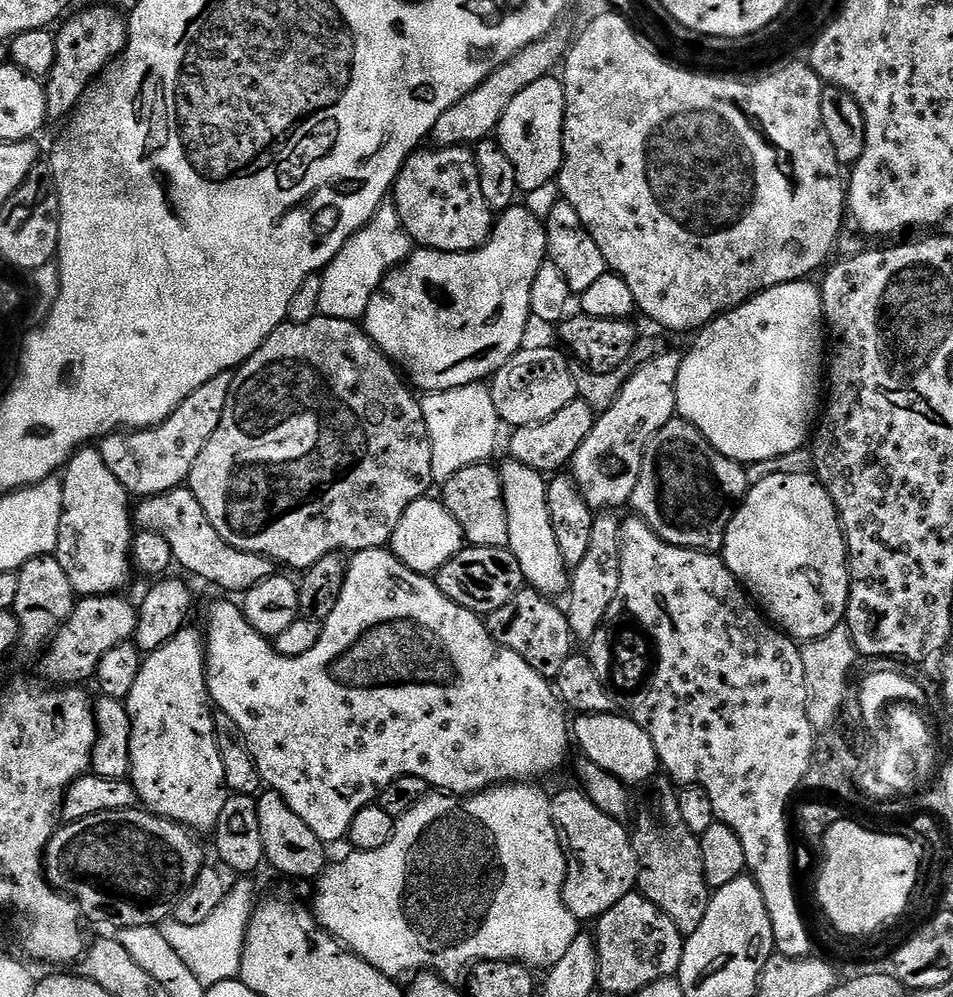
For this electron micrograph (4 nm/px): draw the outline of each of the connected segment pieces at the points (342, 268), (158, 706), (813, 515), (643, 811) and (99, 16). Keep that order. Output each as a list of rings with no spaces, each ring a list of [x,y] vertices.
[[[391,202],[381,204],[372,215],[371,222],[346,241],[320,276],[322,294],[318,294],[319,315],[359,321],[370,306],[370,298],[380,289],[384,277],[393,268],[400,267],[413,251],[414,242],[400,221],[396,205]]]
[[[186,626],[178,634],[174,634],[174,638],[170,642],[166,642],[166,646],[162,646],[158,650],[147,653],[143,657],[140,669],[138,670],[138,678],[134,681],[134,690],[130,690],[126,701],[128,717],[130,718],[130,779],[134,790],[136,791],[136,799],[147,811],[153,816],[162,816],[166,820],[172,820],[175,824],[182,824],[185,828],[191,828],[197,833],[211,833],[215,829],[218,822],[218,814],[222,814],[222,806],[226,799],[226,785],[224,783],[224,767],[222,766],[222,754],[220,753],[221,741],[216,741],[216,724],[212,721],[213,705],[210,703],[208,694],[208,673],[206,671],[206,636],[203,631],[200,632],[193,626]]]
[[[779,470],[757,484],[755,481],[726,530],[722,559],[737,580],[750,589],[763,611],[797,641],[820,640],[845,623],[848,611],[848,543],[844,540],[840,516],[827,488],[811,471]]]
[[[653,779],[641,791],[645,791],[640,796],[644,805],[636,812],[636,828],[631,829],[632,844],[640,862],[638,888],[680,927],[685,937],[690,937],[698,930],[702,918],[706,918],[710,889],[704,877],[700,837],[695,836],[682,818],[673,781],[660,779]]]
[[[100,4],[97,8],[88,8],[77,16],[71,16],[59,25],[60,32],[55,33],[54,66],[43,81],[46,106],[53,121],[63,121],[71,116],[93,80],[128,47],[128,21],[121,9]]]

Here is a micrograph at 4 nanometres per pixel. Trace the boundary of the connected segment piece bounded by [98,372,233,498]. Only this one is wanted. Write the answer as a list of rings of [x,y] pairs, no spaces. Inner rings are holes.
[[[232,372],[210,378],[206,386],[198,386],[198,390],[183,400],[170,418],[155,428],[117,430],[99,441],[98,447],[106,466],[110,466],[114,478],[122,482],[129,494],[136,498],[157,496],[181,487],[187,481],[198,454],[202,454],[202,446],[210,442],[210,434],[214,434],[218,422],[222,422],[222,410],[226,410],[232,378]]]

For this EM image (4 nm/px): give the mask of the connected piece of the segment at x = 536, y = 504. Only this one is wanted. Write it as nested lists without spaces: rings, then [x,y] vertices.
[[[511,458],[505,461],[504,465],[499,465],[498,471],[506,502],[506,522],[510,526],[508,548],[522,568],[527,587],[534,588],[549,598],[563,597],[570,587],[570,572],[558,550],[558,538],[554,534],[550,518],[548,480],[545,473],[534,470],[522,462]]]

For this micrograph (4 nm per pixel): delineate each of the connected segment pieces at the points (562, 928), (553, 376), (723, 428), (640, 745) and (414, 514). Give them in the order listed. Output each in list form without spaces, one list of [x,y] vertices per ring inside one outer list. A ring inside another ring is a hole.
[[[505,782],[471,796],[454,796],[439,790],[429,791],[428,795],[422,798],[422,802],[414,806],[414,810],[397,819],[394,834],[390,842],[386,842],[386,846],[378,846],[378,850],[373,852],[349,851],[344,864],[338,865],[336,869],[333,867],[331,870],[325,870],[318,877],[314,884],[314,915],[320,927],[336,937],[349,952],[361,956],[384,976],[393,978],[400,978],[403,972],[415,974],[421,970],[452,978],[455,972],[475,965],[478,960],[518,960],[536,970],[551,968],[558,962],[558,958],[562,958],[562,954],[566,954],[570,942],[574,942],[578,921],[574,914],[570,914],[564,901],[564,875],[568,873],[569,859],[560,838],[560,831],[556,829],[552,817],[552,802],[549,793],[546,794],[536,787],[540,786],[532,782]]]
[[[525,346],[491,377],[494,406],[505,425],[512,424],[513,429],[518,429],[541,424],[554,418],[554,414],[558,414],[558,410],[565,408],[571,400],[577,399],[576,383],[572,377],[573,365],[568,364],[569,357],[560,352],[552,348]]]
[[[795,280],[782,286],[774,286],[770,290],[760,292],[746,303],[732,308],[724,315],[716,317],[704,328],[695,333],[696,341],[692,349],[683,353],[680,369],[678,370],[678,382],[676,383],[676,411],[685,420],[689,420],[695,428],[702,433],[726,458],[736,460],[745,466],[752,464],[764,464],[767,460],[778,461],[790,453],[803,449],[809,443],[810,433],[814,428],[814,421],[818,416],[818,409],[822,404],[822,381],[826,376],[826,344],[824,348],[824,336],[826,340],[826,321],[824,318],[824,297],[821,289],[812,285],[808,280]]]
[[[616,712],[580,714],[574,720],[574,744],[584,751],[583,757],[614,774],[626,786],[644,786],[657,775],[660,759],[650,734],[639,720],[631,715],[620,716]]]
[[[432,499],[415,500],[406,506],[406,514],[402,514],[402,522],[398,522],[392,535],[390,551],[410,570],[423,576],[435,577],[440,568],[450,562],[450,558],[464,549],[466,541],[462,526],[458,526],[454,514],[450,514],[450,510],[446,510],[439,499]]]

